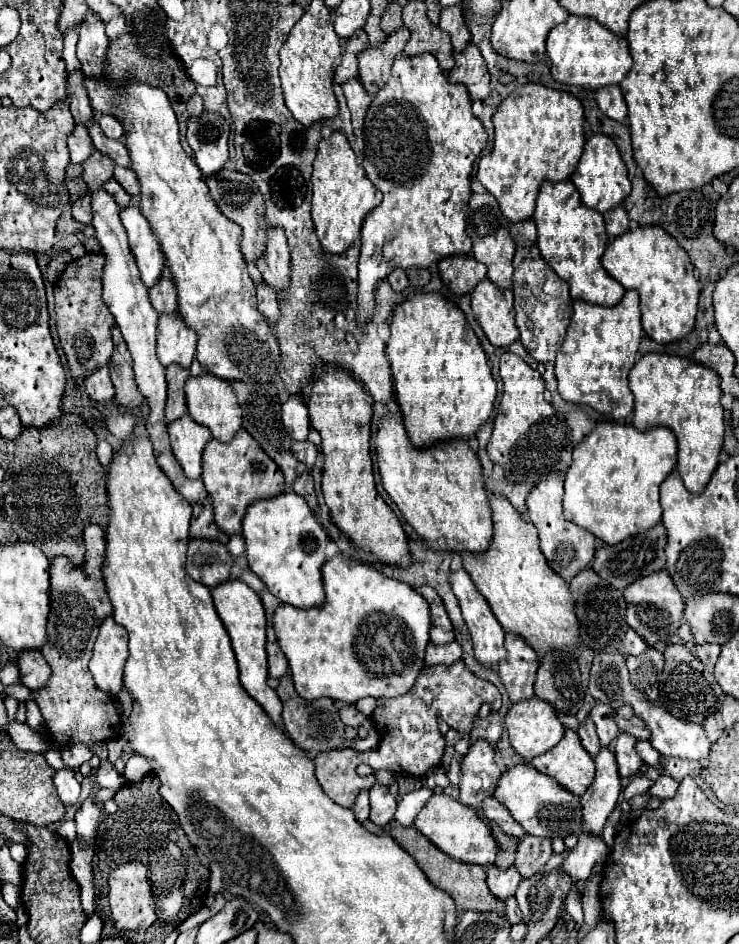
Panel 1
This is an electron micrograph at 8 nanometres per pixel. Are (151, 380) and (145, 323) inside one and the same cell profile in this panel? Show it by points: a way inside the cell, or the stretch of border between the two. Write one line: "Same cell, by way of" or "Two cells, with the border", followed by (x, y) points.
Same cell, by way of (144, 353)

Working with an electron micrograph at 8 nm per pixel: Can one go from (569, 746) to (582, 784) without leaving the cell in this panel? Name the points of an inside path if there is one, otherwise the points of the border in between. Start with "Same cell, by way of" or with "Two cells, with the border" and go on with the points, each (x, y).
Same cell, by way of (564, 762)

